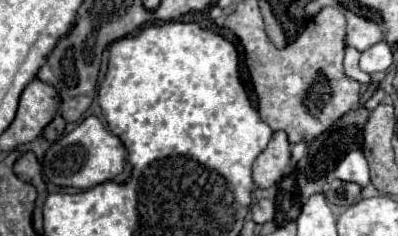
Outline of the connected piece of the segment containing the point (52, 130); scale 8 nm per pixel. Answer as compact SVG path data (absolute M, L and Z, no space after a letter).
M55 115L53 121L45 127L43 137L45 137L47 141L55 141L55 139L59 139L59 137L63 135L63 129L65 129L65 121L63 121L63 117L61 117L61 115Z

